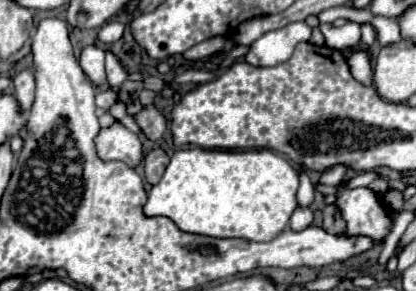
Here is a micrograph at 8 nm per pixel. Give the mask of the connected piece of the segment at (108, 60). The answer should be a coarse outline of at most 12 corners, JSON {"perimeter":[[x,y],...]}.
{"perimeter":[[105,51],[107,83],[113,93],[121,93],[127,71],[111,51]]}

